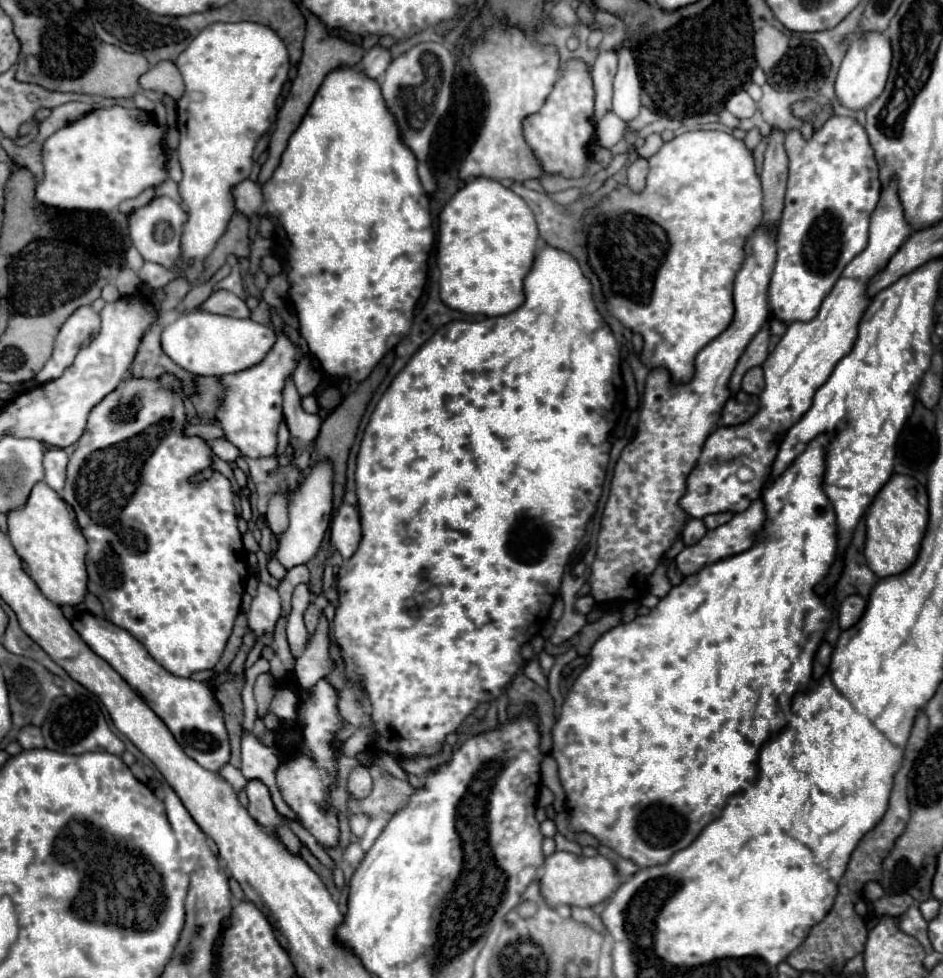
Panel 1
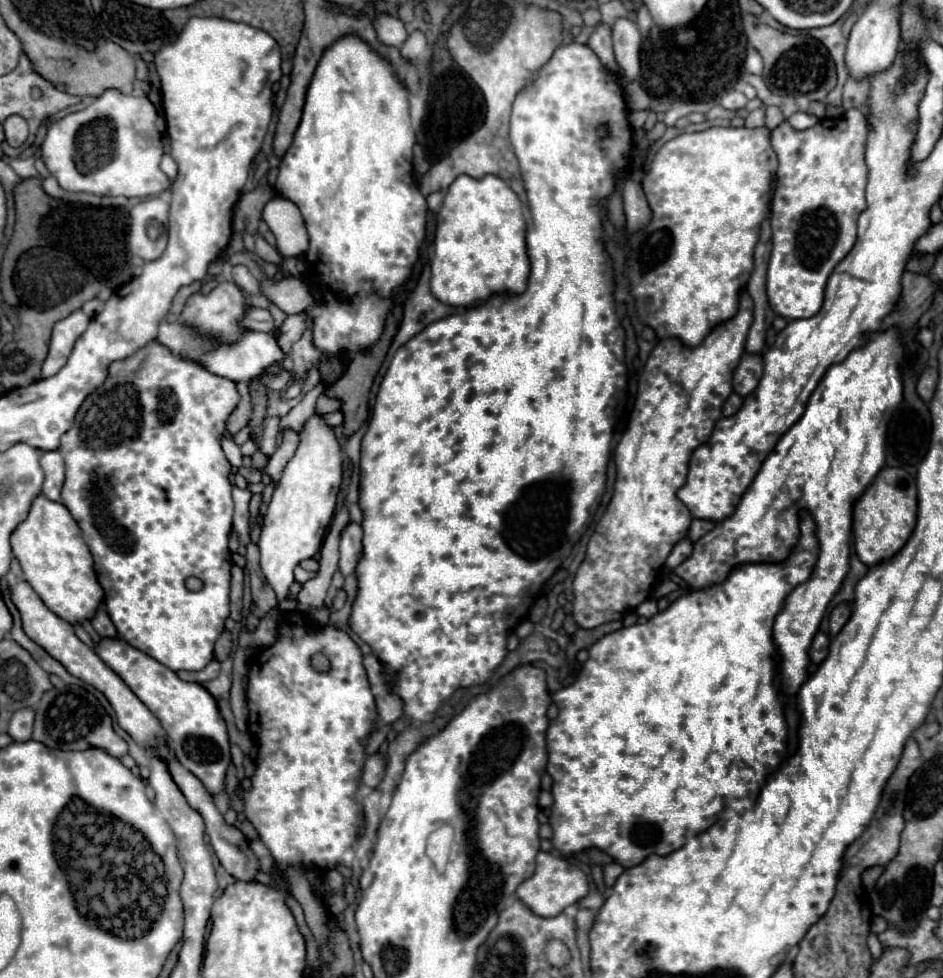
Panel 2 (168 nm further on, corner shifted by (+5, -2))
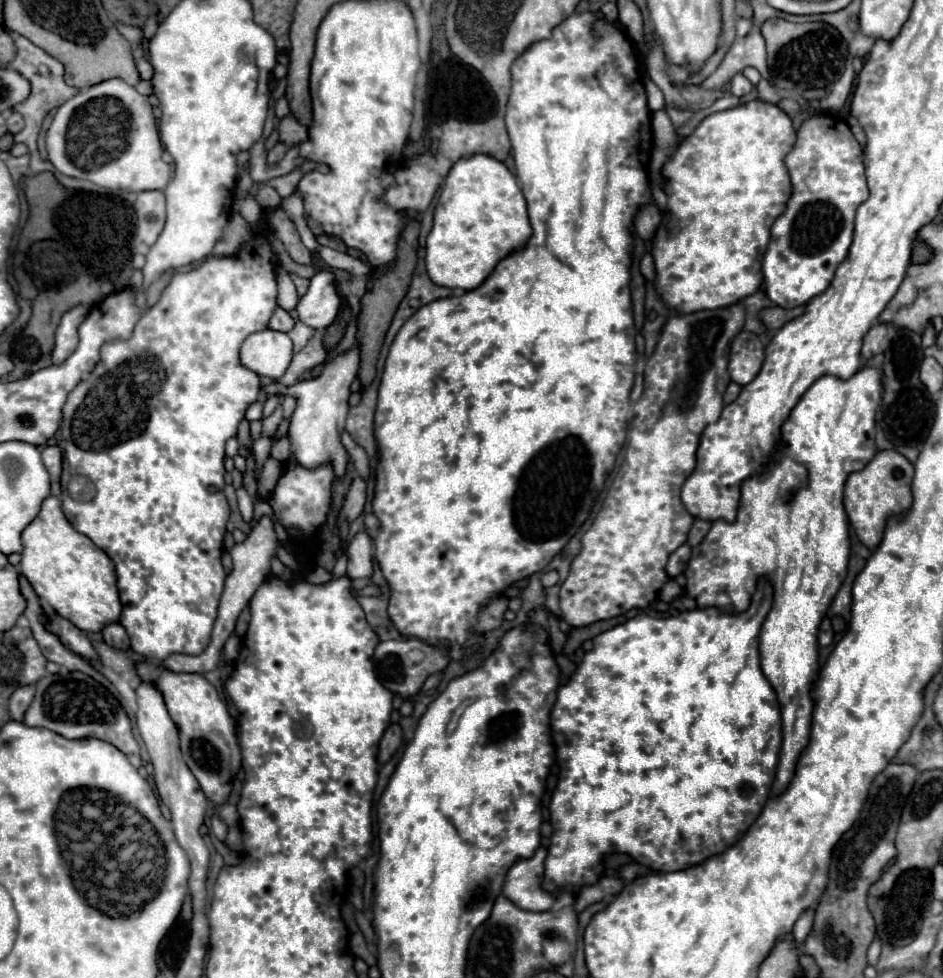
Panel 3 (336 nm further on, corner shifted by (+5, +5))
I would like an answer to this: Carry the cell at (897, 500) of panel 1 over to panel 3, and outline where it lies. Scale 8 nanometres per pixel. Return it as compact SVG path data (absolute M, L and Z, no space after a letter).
M877 450L873 460L859 472L851 472L845 484L845 510L857 538L875 550L883 538L887 518L909 510L911 506L911 480L913 464L897 450Z

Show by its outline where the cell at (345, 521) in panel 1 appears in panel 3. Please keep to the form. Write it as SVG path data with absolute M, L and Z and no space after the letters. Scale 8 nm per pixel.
M359 532L347 548L347 576L369 578L373 574L373 542L367 532Z

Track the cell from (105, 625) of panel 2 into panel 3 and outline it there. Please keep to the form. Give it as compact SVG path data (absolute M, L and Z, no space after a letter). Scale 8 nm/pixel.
M109 624L103 628L103 640L107 642L107 646L115 648L115 650L129 650L129 636L125 632L125 628L121 624Z

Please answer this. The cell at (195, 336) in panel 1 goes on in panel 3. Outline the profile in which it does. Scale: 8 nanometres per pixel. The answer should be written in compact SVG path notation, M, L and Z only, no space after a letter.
M261 330L241 346L241 364L263 378L279 380L293 358L293 342L285 332Z

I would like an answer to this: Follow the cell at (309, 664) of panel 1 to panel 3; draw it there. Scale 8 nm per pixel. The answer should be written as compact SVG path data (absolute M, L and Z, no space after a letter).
M355 478L351 488L349 488L349 494L343 502L343 510L341 510L341 520L355 520L361 512L363 512L363 506L365 506L365 500L367 500L367 492L365 492L365 480L363 478Z

